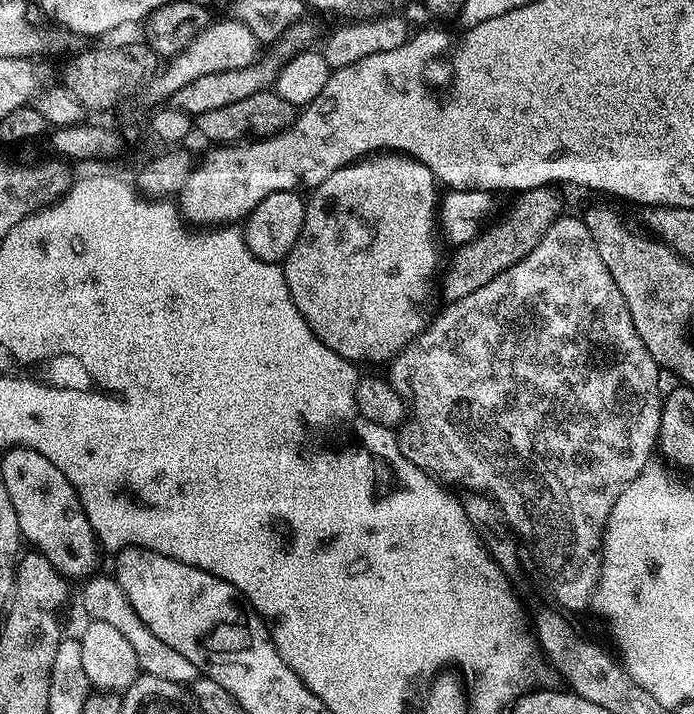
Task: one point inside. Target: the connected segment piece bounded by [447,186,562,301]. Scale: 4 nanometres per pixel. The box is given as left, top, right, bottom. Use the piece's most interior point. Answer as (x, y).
(480, 261)

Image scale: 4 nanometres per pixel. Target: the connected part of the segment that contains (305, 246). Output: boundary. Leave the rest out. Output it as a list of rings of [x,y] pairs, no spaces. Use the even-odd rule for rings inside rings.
[[[372,154],[357,160],[355,164],[334,170],[334,174],[326,178],[326,182],[311,189],[304,205],[306,218],[302,226],[302,234],[298,234],[298,242],[282,262],[282,267],[294,306],[298,306],[302,318],[306,318],[314,334],[323,344],[330,346],[334,354],[352,361],[357,366],[384,363],[387,365],[424,331],[426,320],[420,317],[420,308],[416,304],[422,303],[431,294],[432,279],[436,276],[436,263],[440,260],[440,252],[436,249],[436,232],[438,236],[438,205],[442,196],[439,191],[436,193],[436,188],[438,189],[436,176],[422,162],[403,154]]]

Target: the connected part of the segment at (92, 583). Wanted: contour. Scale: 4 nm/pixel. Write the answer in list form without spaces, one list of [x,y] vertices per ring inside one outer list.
[[[93,574],[83,581],[84,589],[80,592],[80,604],[84,607],[85,614],[88,615],[87,619],[106,622],[107,625],[114,626],[126,638],[126,641],[130,642],[141,673],[154,678],[166,678],[166,682],[185,686],[191,686],[195,680],[201,679],[198,666],[194,666],[194,662],[190,662],[184,655],[178,654],[178,650],[174,650],[174,646],[166,646],[166,642],[162,642],[162,638],[150,634],[146,622],[142,622],[142,618],[138,618],[134,606],[130,606],[130,598],[126,598],[122,586],[115,578],[111,575],[100,575]]]

